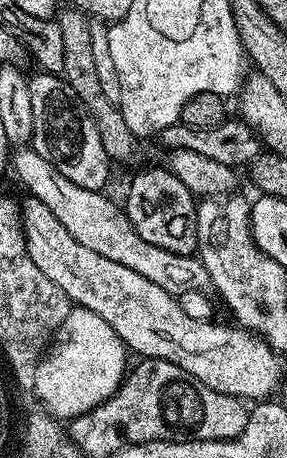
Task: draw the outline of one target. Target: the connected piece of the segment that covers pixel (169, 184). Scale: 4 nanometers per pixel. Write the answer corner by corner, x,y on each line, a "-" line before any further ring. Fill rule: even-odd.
144,170
132,178
128,186
126,213
130,224
150,244
166,248
171,254
196,254
196,208
198,202
192,190
182,184
171,170

